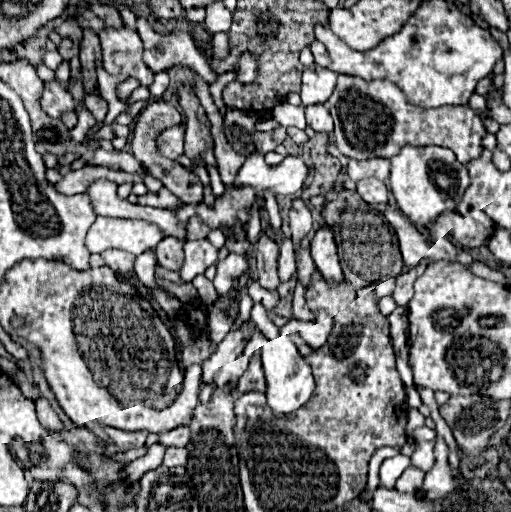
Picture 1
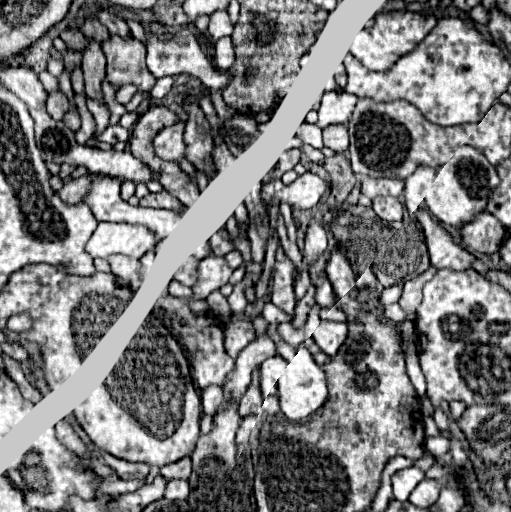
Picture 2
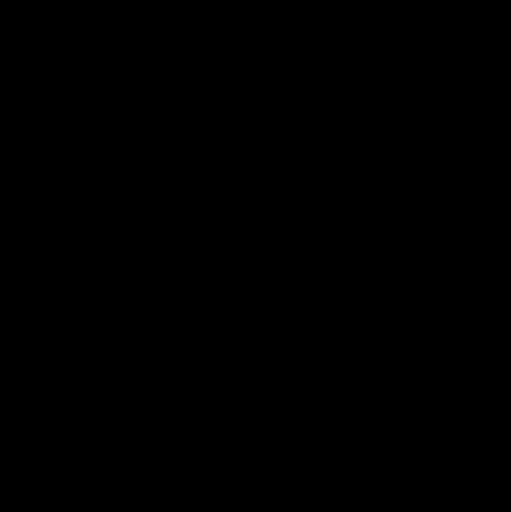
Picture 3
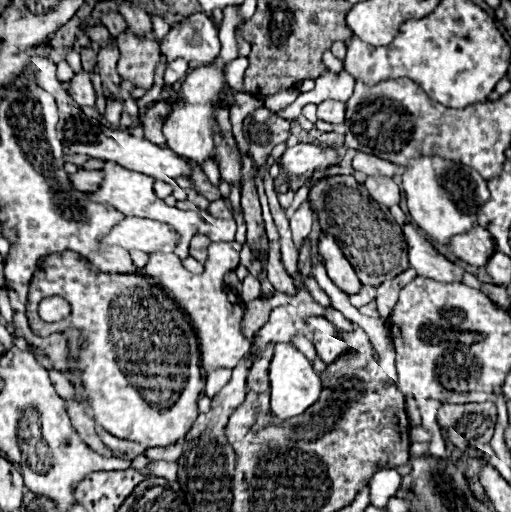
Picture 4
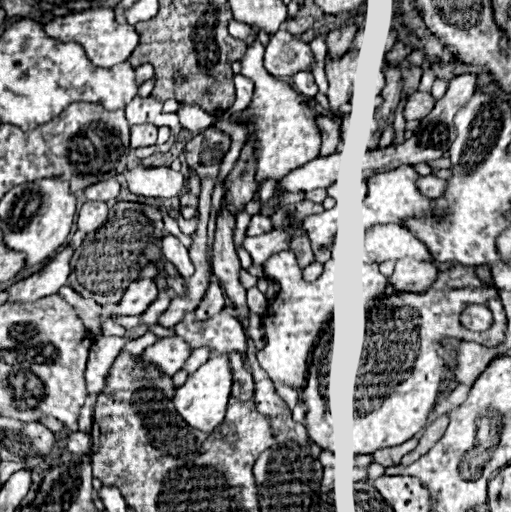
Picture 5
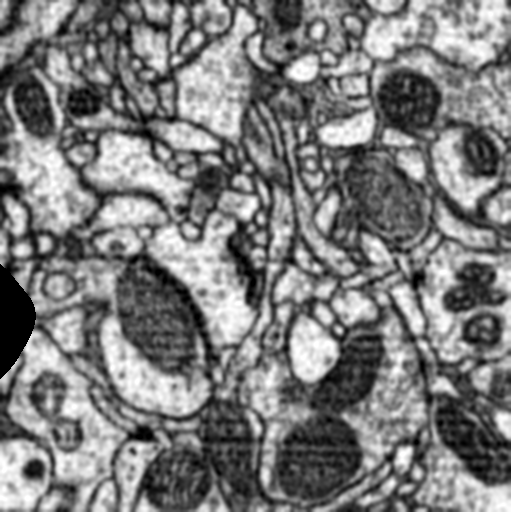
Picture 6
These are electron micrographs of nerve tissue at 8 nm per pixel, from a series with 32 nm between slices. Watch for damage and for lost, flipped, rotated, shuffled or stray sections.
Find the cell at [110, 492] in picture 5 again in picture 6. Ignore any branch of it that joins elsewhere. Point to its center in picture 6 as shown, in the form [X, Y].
[407, 453]

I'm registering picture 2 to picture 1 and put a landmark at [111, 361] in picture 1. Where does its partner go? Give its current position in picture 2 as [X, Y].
[127, 379]

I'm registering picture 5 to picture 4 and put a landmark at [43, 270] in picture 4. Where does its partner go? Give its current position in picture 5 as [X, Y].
[482, 279]

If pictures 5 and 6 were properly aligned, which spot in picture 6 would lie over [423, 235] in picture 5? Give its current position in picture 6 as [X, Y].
[100, 201]

